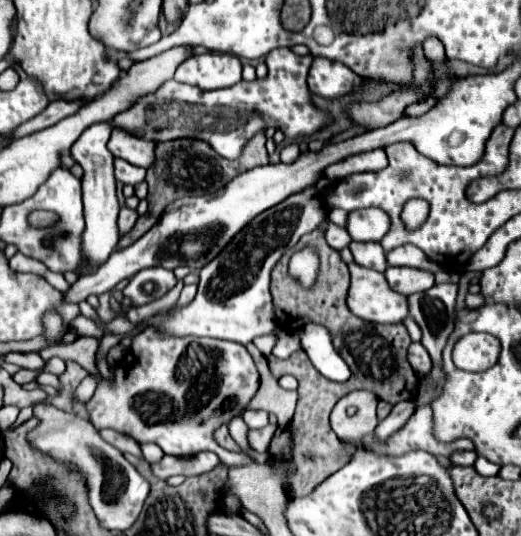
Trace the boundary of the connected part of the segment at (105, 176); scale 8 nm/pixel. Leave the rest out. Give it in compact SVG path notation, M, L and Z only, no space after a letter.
M95 122L91 124L71 146L71 156L75 162L79 162L85 170L83 174L83 204L85 204L85 232L83 232L83 254L87 254L87 270L79 270L79 274L89 274L95 268L99 268L115 250L119 242L117 232L117 214L119 204L115 196L115 178L113 178L113 154L107 148L109 136L111 136L111 124L109 122Z

